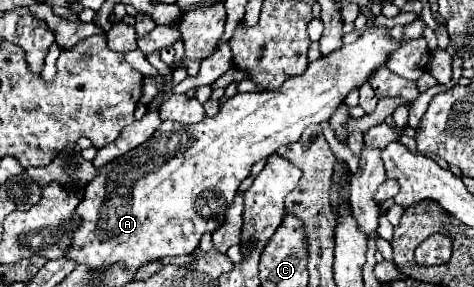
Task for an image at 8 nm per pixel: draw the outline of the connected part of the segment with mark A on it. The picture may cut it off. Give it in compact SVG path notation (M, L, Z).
M416 17L412 23L404 25L404 37L396 41L390 37L390 27L372 25L354 43L342 45L326 57L312 61L302 75L288 77L282 87L260 93L238 93L226 99L220 105L220 111L214 117L206 117L200 125L162 121L160 129L156 129L148 141L98 169L98 175L84 191L82 203L76 207L74 217L80 221L80 225L72 233L72 245L66 249L64 257L76 261L76 265L104 271L120 263L126 269L138 269L144 263L164 259L168 255L192 253L204 233L212 233L224 223L226 209L232 205L238 185L248 177L250 167L256 161L266 159L282 145L298 141L308 125L328 121L352 89L360 89L372 77L372 73L386 65L392 51L396 51L400 45L422 39L426 27L428 25L424 19Z

